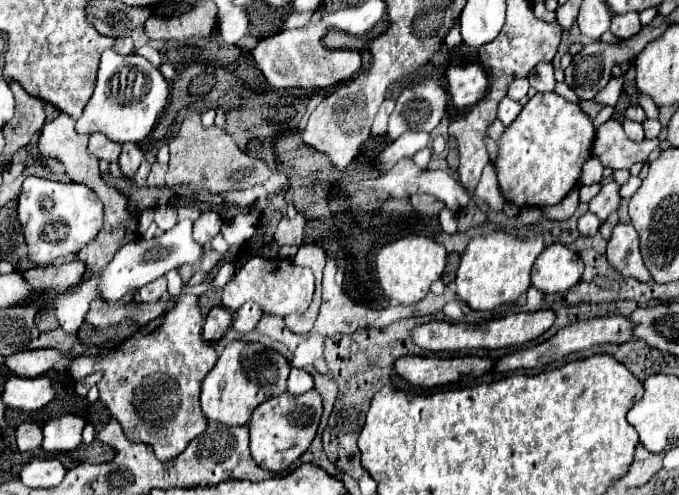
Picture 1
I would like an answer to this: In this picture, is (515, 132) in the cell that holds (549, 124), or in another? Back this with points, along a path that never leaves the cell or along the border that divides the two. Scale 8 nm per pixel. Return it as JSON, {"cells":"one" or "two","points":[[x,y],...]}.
{"cells":"one","points":[[541,116]]}

